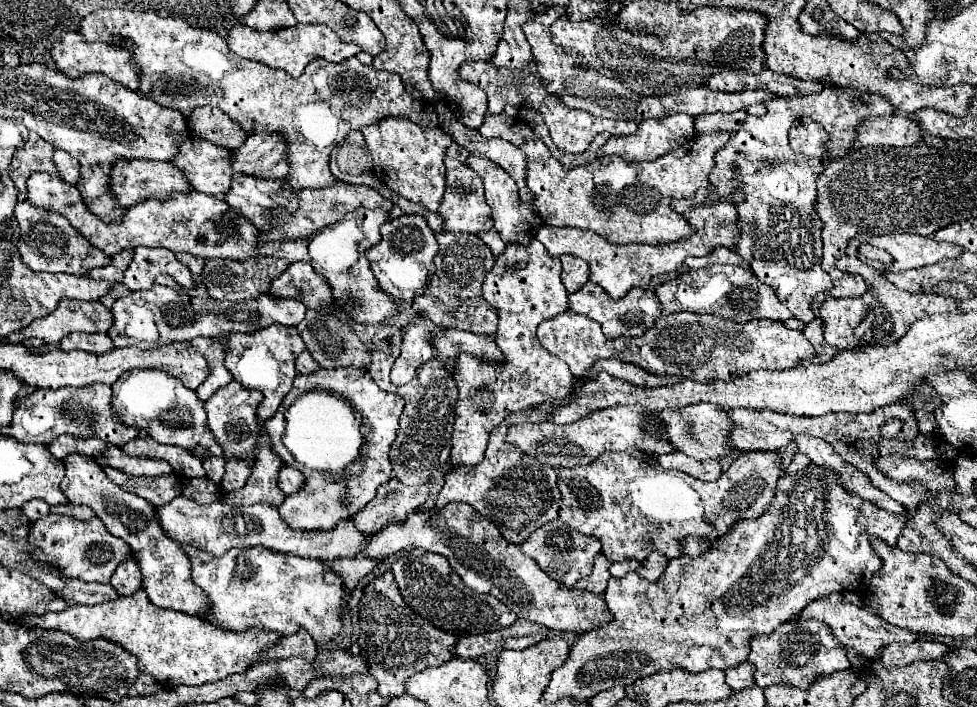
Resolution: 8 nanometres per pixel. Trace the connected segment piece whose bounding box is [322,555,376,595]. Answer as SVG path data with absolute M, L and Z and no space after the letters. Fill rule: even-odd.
M356 555L356 559L334 559L334 563L326 561L322 563L342 579L346 595L350 595L352 589L358 585L358 581L376 567L374 559L366 559L366 555Z

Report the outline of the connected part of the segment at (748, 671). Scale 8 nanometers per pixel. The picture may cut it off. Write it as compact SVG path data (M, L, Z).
M740 663L732 669L726 669L726 683L730 685L730 689L734 691L740 691L740 689L746 689L746 687L752 687L754 685L754 677L752 677L752 671L754 667L750 663Z

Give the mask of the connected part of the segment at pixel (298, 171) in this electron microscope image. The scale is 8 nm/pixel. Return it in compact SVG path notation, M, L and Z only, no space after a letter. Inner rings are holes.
M134 9L92 11L82 19L80 33L88 41L110 41L112 37L132 39L134 45L130 49L136 53L136 63L140 67L142 77L142 87L138 91L142 95L148 95L158 105L178 109L182 115L186 115L186 119L198 105L216 105L232 121L236 121L248 135L252 133L284 135L288 153L288 177L284 179L284 187L292 189L332 187L334 177L328 167L328 157L330 151L336 147L336 143L342 141L350 131L362 129L364 125L372 125L386 115L402 115L422 127L432 127L438 117L432 103L426 105L422 101L412 99L406 93L402 79L398 79L398 75L364 65L356 57L346 59L346 63L326 63L326 59L314 59L314 63L310 63L306 71L298 79L294 79L286 71L272 69L268 65L254 63L230 53L226 41L222 41L222 35L210 29L192 27L184 19L160 17L154 11L134 11Z

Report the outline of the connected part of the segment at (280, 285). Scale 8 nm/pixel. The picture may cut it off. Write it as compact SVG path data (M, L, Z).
M306 261L292 263L284 275L274 279L274 285L270 287L270 295L276 297L294 297L302 301L306 307L326 309L332 303L332 293L326 283L326 279L314 271L314 267Z

